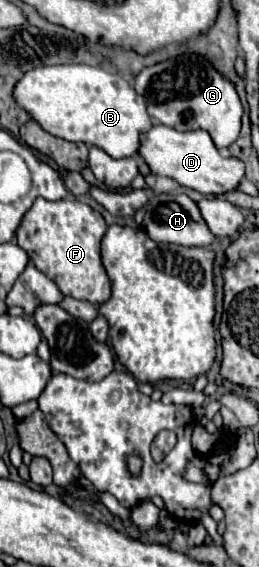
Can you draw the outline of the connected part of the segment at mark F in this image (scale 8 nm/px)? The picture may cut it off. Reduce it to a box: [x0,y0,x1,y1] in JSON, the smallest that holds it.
[16,197,112,305]

